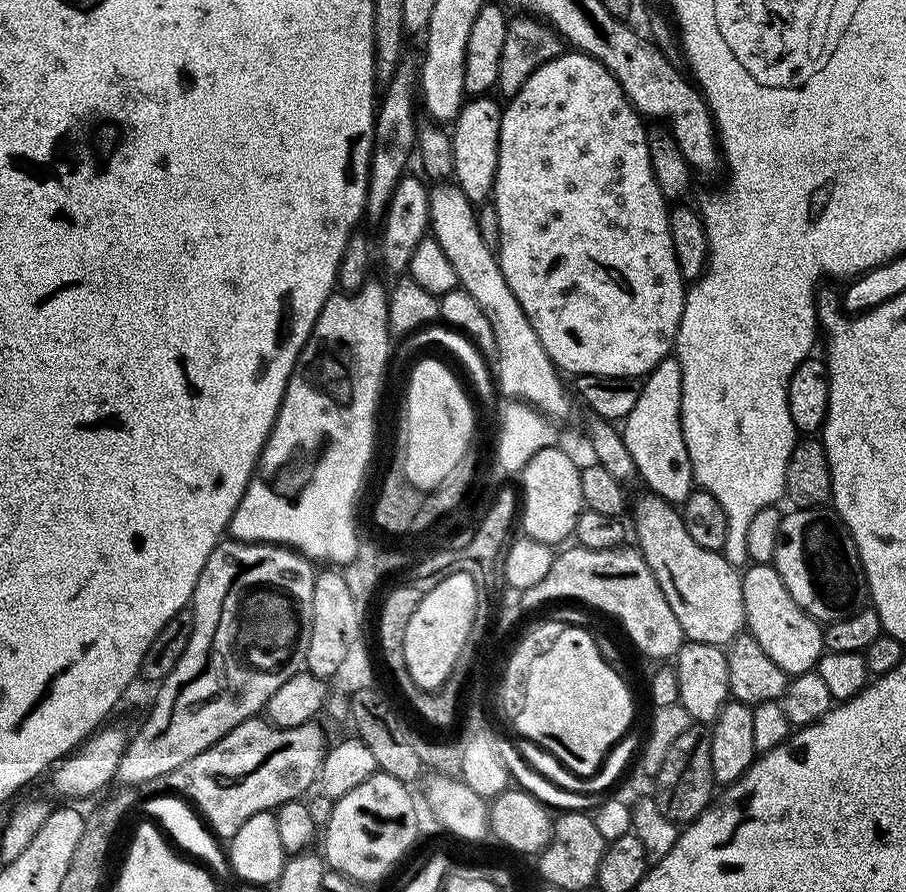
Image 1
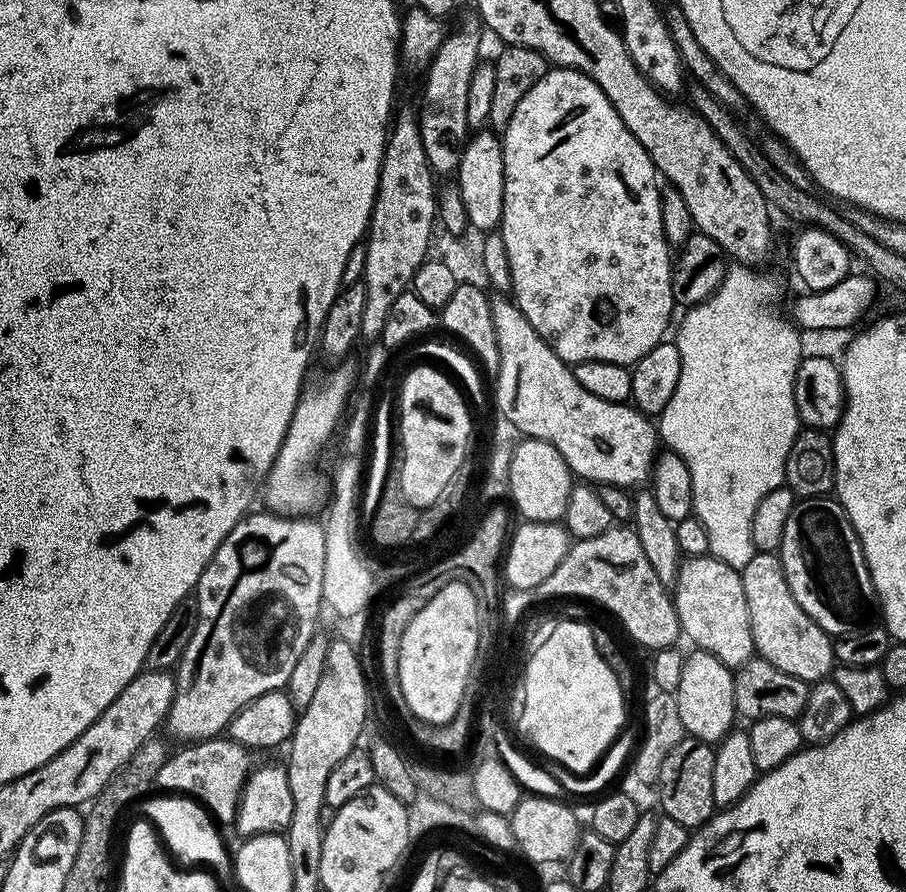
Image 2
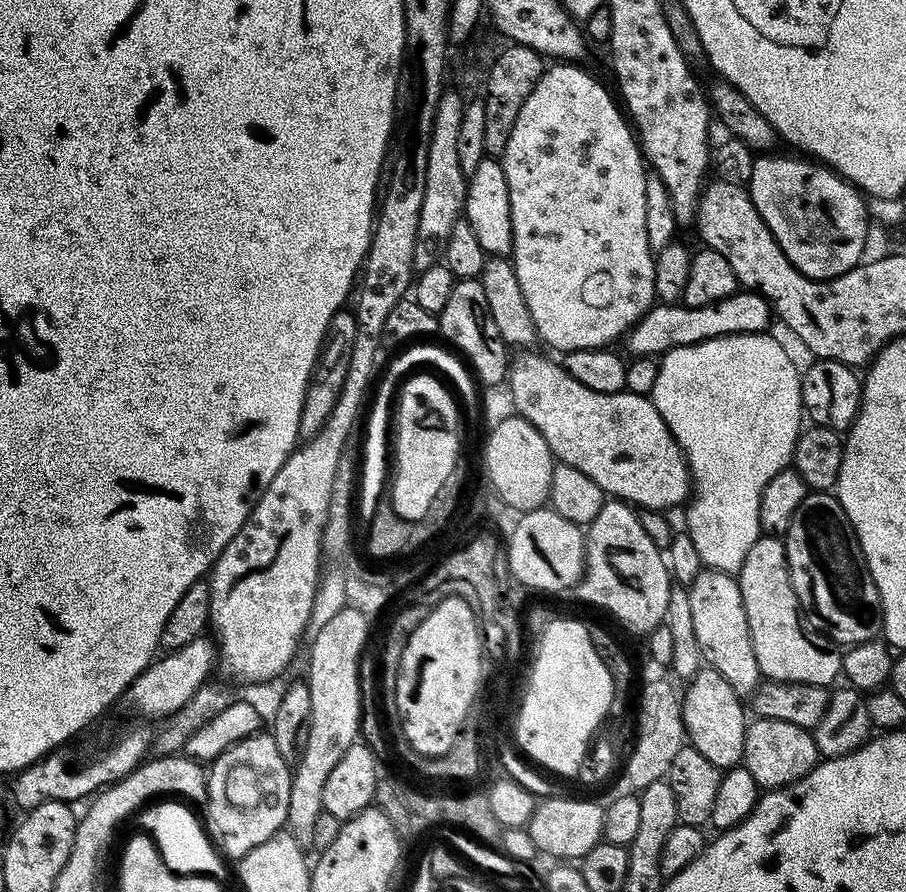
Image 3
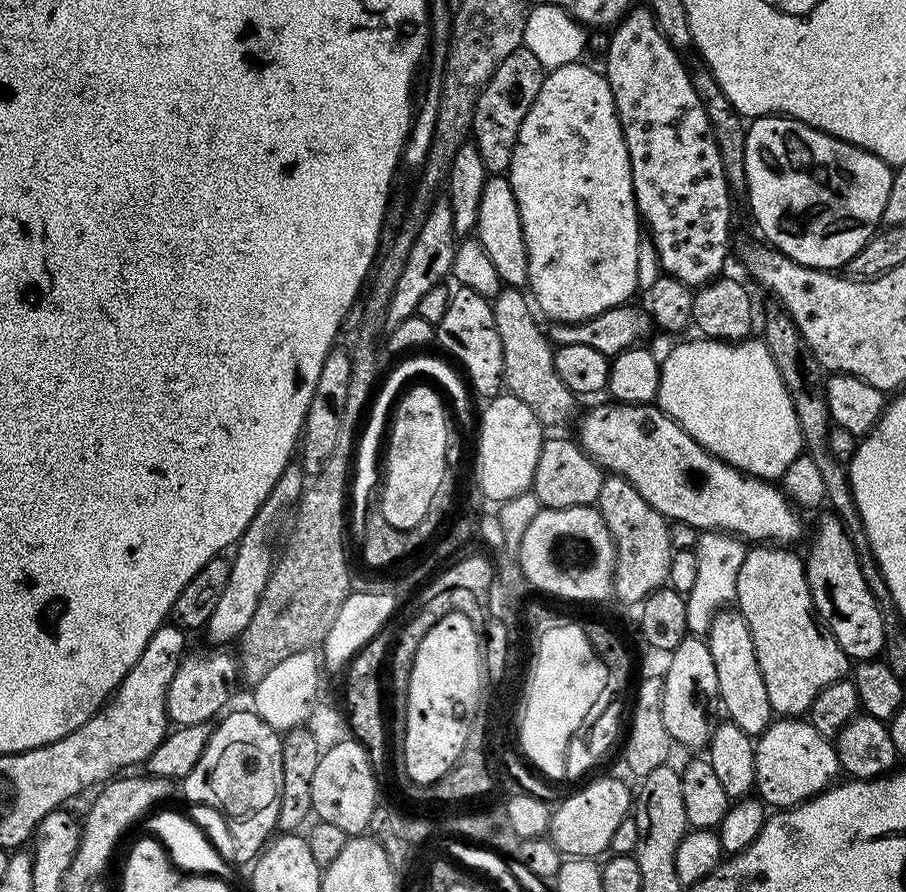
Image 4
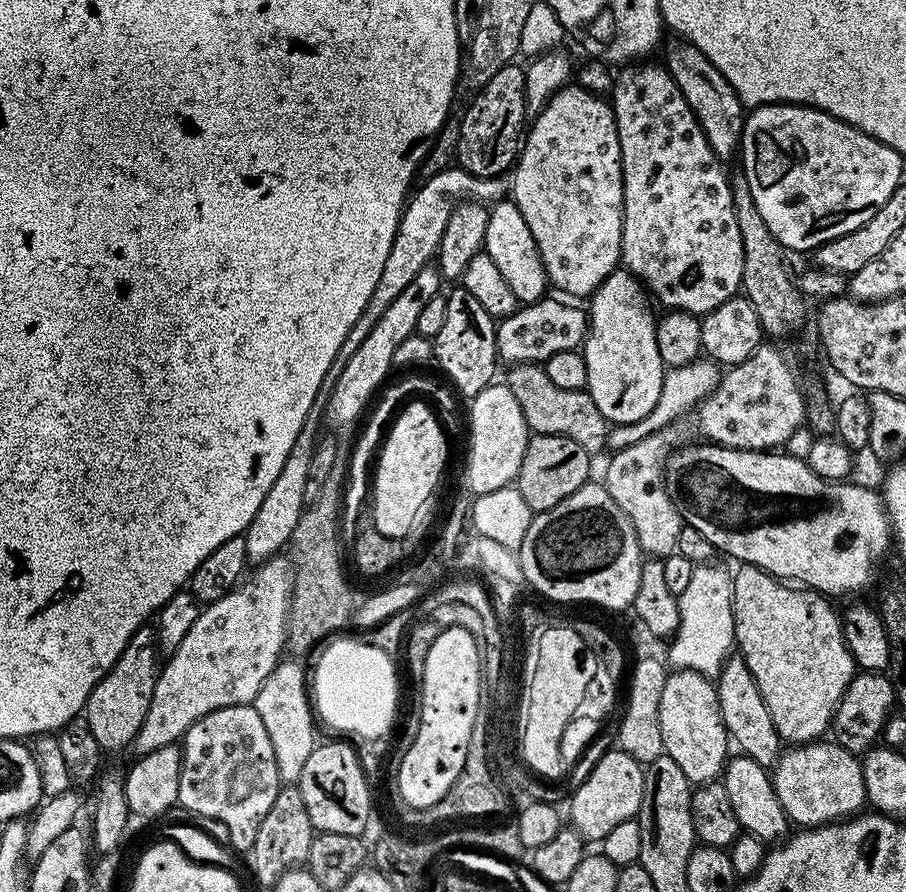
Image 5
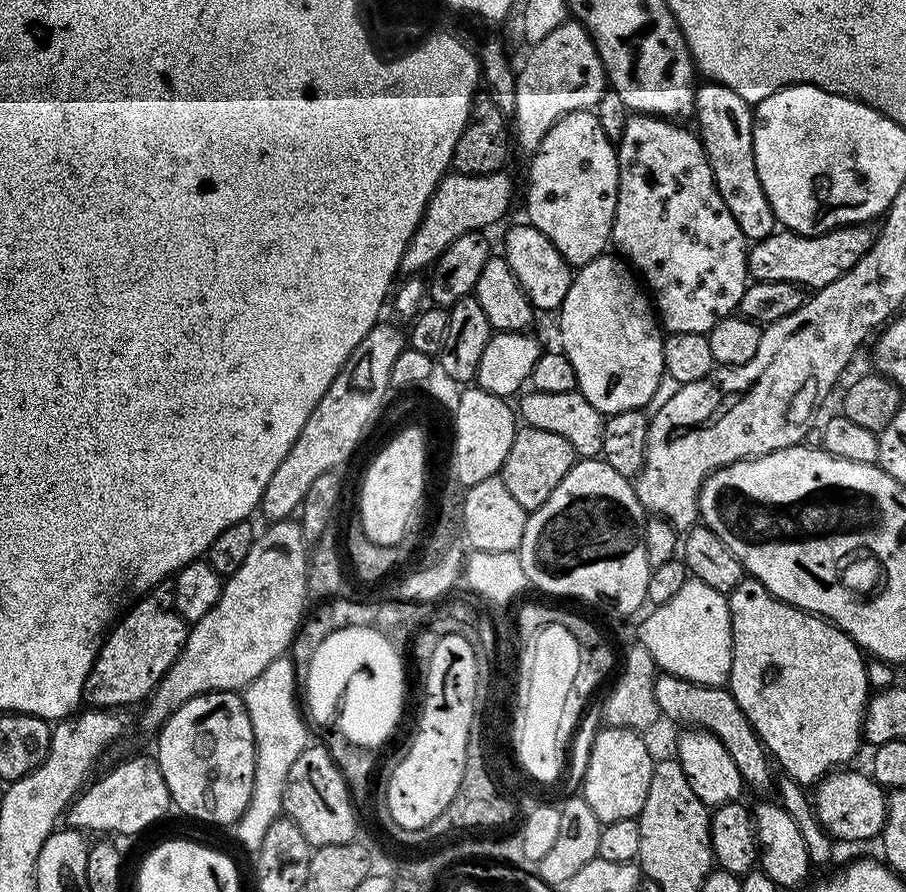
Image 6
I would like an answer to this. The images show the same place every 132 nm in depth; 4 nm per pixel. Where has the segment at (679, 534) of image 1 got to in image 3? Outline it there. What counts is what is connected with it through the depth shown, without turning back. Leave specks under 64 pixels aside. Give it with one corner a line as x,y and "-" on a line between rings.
705,570
694,578
694,582
687,585
689,594
691,617
694,622
694,635
700,647
703,663
709,668
718,670
726,682
734,688
742,698
751,697
762,682
758,658
754,658
754,642
750,642
750,626
746,622
746,606
742,606
742,590
739,579
730,572
714,572

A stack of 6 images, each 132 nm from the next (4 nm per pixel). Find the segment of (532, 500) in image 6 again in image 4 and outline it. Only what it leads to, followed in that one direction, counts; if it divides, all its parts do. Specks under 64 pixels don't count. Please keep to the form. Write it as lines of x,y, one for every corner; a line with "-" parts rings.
564,436
545,439
542,450
538,454
538,466
534,466
534,478
530,491
536,496
541,509
546,508
573,508
582,506
587,508
595,505
598,494
602,494
602,482
606,473
575,439
567,440

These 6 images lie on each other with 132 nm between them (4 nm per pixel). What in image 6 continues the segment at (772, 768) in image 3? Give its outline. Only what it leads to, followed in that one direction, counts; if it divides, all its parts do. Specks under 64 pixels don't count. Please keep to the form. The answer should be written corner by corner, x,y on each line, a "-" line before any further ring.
833,770
815,785
814,807
820,825
837,842
843,840
872,840
884,831
888,817
888,796
871,775
852,770

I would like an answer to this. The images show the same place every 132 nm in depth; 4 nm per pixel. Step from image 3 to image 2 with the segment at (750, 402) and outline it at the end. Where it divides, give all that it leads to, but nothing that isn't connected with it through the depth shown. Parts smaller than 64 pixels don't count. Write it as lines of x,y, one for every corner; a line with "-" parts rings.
732,266
729,267
726,278
722,286
718,286
716,293
708,300
700,304
695,304
693,308
687,309
683,313
684,321
680,324
674,336
674,343
678,346
678,354
682,354
682,370
678,374
678,386
666,402
666,406
661,410
658,417
658,436
666,443
667,451
677,452
686,462
690,470
690,486
692,487
692,515
706,526
706,538
708,539
708,551
716,559
726,562
734,569
742,570
746,562
757,551
754,542
750,538
750,521
754,519
754,510
770,490
781,487
784,484
784,467
786,458
790,454
790,446
794,446
794,438
801,430
800,419
794,406
794,374
798,370
802,359
800,352
800,336
797,325
793,323
787,315
779,316
772,303
776,300
776,284
767,276
752,266

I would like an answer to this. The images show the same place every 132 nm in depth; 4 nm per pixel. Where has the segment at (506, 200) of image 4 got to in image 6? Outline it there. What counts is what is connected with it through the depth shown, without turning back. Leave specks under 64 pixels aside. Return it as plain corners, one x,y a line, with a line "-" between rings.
527,222
514,225
504,236
502,255
510,266
514,278
518,278
518,286
522,286
533,309
540,311
541,308
544,312
552,313
560,309
572,285
574,272
554,246
554,242
550,242
550,238
542,234
542,230

